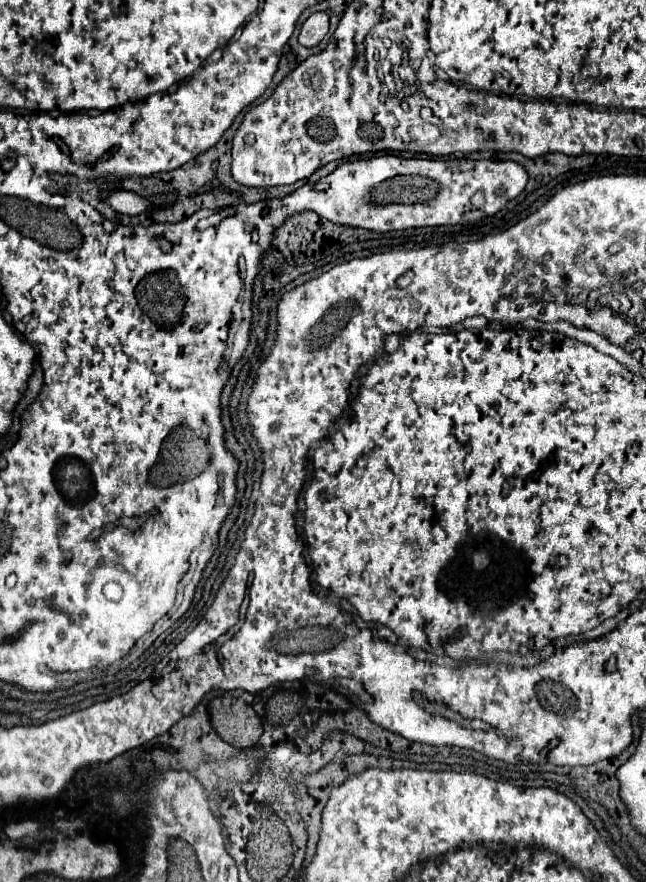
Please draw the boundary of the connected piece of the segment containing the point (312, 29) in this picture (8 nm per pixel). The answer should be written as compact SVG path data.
M314 12L300 28L300 36L298 42L306 48L318 46L320 40L326 36L328 32L328 14L326 12Z

